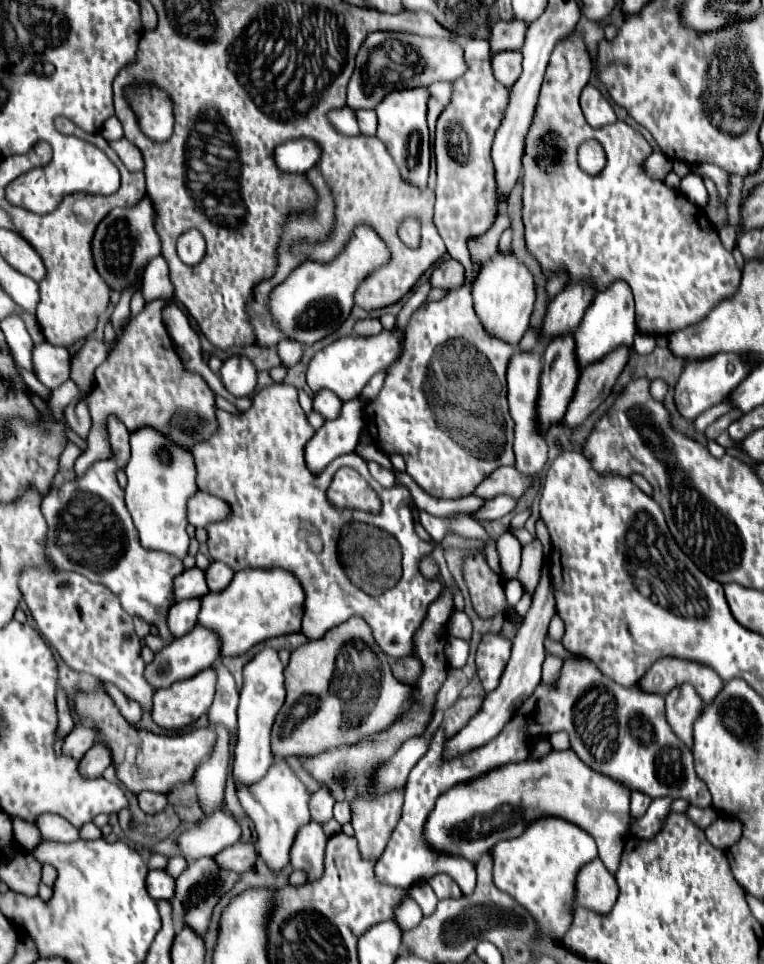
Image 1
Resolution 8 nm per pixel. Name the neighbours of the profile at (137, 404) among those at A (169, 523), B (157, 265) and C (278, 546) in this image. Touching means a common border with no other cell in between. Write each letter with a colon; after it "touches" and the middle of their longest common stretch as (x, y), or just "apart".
A: touches (164, 436)
B: touches (157, 298)
C: touches (213, 434)

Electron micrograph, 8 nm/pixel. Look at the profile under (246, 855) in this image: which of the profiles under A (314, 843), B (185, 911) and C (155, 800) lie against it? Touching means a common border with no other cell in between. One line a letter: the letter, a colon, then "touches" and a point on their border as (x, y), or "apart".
A: apart
B: touches (225, 868)
C: apart

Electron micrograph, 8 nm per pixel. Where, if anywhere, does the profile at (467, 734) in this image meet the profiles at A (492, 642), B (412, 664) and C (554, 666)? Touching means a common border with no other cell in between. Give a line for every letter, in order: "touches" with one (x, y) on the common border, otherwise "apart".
A: touches (505, 667)
B: apart
C: touches (542, 666)

